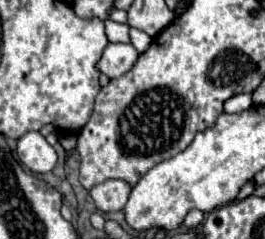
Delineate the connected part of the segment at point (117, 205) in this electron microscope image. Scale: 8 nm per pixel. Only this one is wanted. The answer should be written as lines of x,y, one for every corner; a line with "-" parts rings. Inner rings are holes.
106,180
90,190
90,196
94,198
98,210
102,212
118,212
126,206
130,198
132,186
124,180

